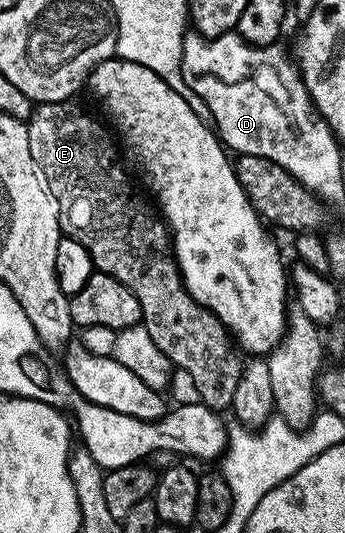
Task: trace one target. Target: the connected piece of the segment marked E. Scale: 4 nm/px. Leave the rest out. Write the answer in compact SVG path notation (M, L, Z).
M70 99L38 104L27 122L31 155L39 163L43 175L47 175L47 183L57 200L57 217L61 220L62 234L74 237L76 241L83 243L83 247L87 247L96 272L119 279L119 283L123 283L123 287L127 287L127 291L131 291L131 295L139 299L141 319L147 335L158 342L169 337L169 360L193 380L196 400L209 409L228 410L235 399L235 387L239 387L242 358L237 358L238 350L225 324L187 291L177 266L177 258L173 255L173 238L169 227L160 212L150 202L149 206L129 186L129 177L125 174L124 167L116 161L117 149L113 146L114 138L110 130L105 130L87 110L80 109L75 102L76 100Z

